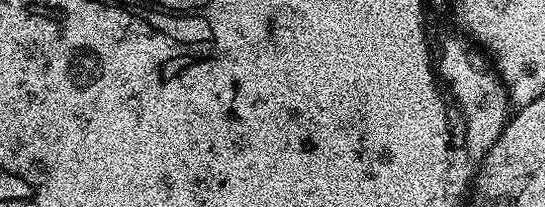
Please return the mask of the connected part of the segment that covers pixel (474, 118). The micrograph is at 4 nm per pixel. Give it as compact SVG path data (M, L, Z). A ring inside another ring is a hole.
M460 36L457 37L444 41L443 51L441 57L439 53L435 69L438 74L438 80L446 87L448 94L451 97L453 95L459 113L465 123L462 139L457 139L457 137L450 138L450 150L455 151L456 156L458 153L458 155L465 160L466 171L469 172L469 175L473 175L479 170L486 154L489 153L502 131L505 129L505 126L508 125L509 110L507 111L507 107L510 108L511 103L508 99L505 86L501 82L501 78L494 70L488 69L487 65L485 67L477 58L472 57L466 43L461 41L463 39Z

